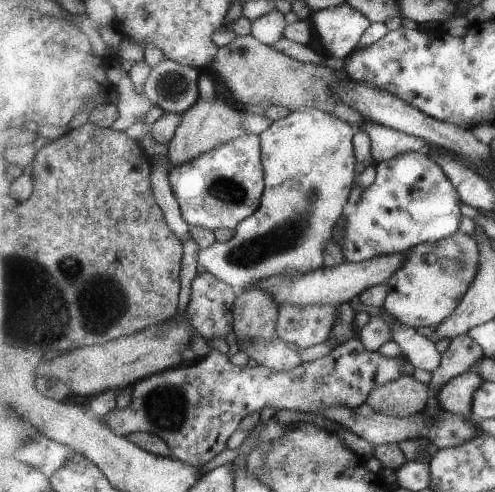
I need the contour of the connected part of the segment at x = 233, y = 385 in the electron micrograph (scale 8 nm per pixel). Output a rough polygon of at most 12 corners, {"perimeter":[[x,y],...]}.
{"perimeter":[[361,338],[286,372],[211,350],[109,414],[203,466],[271,406],[361,407],[403,359]]}

